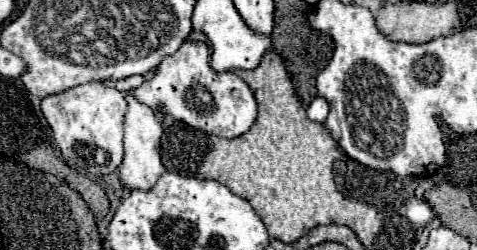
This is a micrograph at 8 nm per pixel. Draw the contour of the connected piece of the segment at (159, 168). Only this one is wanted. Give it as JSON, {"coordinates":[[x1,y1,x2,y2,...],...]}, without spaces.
{"coordinates":[[124,91,122,93,126,103,128,103,128,111,124,117,124,161,122,161,122,169,120,169,120,177,124,181,126,187,130,189,150,189,150,185,154,185,158,181,158,177,164,173,164,165,160,161,160,137,162,137,162,125,158,121,158,117,154,115,154,111,140,103,132,93]]}

